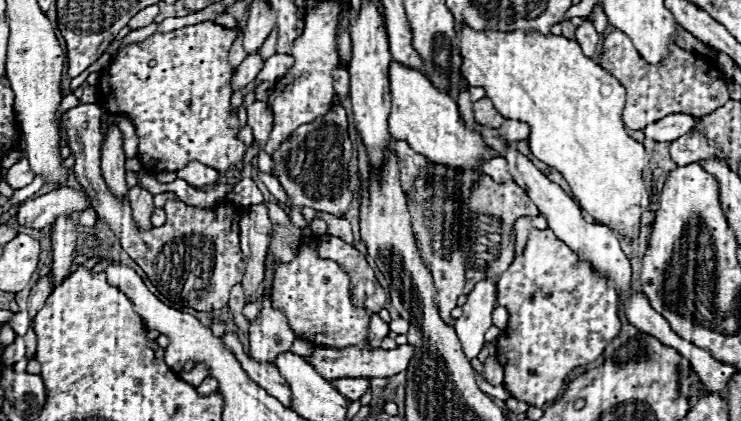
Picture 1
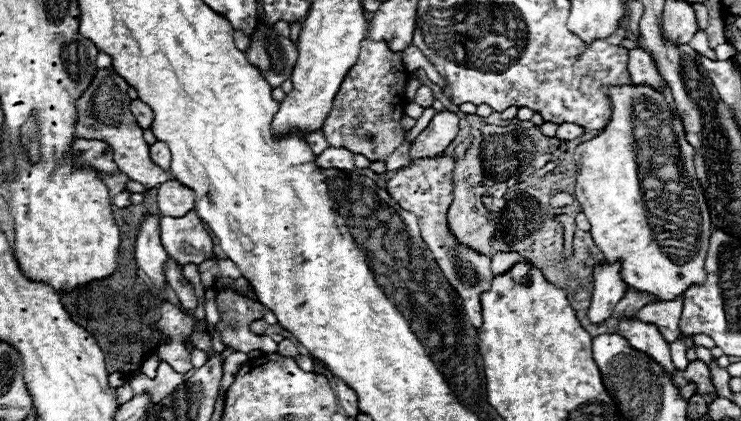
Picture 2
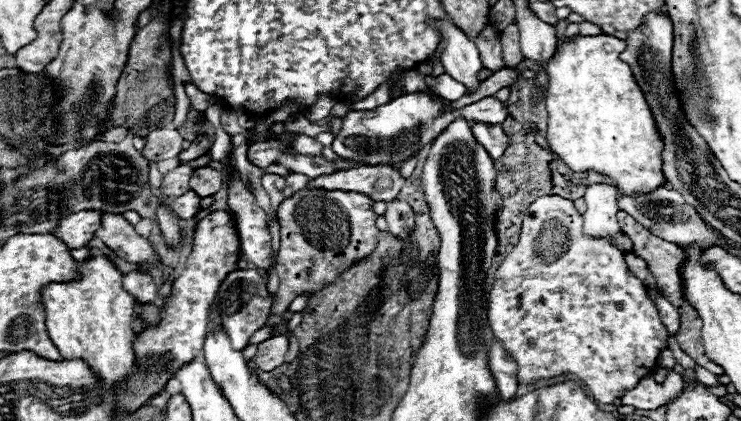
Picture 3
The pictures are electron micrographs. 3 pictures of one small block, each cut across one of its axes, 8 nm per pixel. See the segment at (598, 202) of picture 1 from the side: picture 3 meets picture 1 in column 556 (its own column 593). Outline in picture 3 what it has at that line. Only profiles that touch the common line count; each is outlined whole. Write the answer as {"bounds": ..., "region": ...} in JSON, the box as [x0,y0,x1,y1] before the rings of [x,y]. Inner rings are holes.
{"bounds":[546,36,666,194],"region":[[[584,36],[576,38],[572,44],[560,42],[554,60],[548,64],[548,90],[546,90],[546,110],[548,110],[548,146],[550,150],[574,172],[594,170],[598,174],[610,176],[614,186],[622,194],[650,194],[660,186],[666,186],[662,172],[662,150],[664,138],[656,128],[652,110],[626,62],[620,60],[620,52],[626,42],[616,36]]]}

